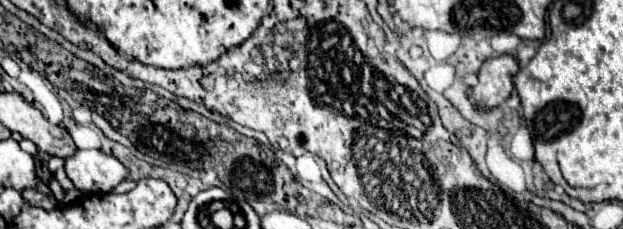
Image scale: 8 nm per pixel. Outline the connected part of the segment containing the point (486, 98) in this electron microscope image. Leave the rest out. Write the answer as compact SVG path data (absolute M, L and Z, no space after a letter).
M501 55L487 59L479 71L479 83L473 87L475 101L495 107L503 103L513 91L513 75L519 71L519 63L513 55Z

